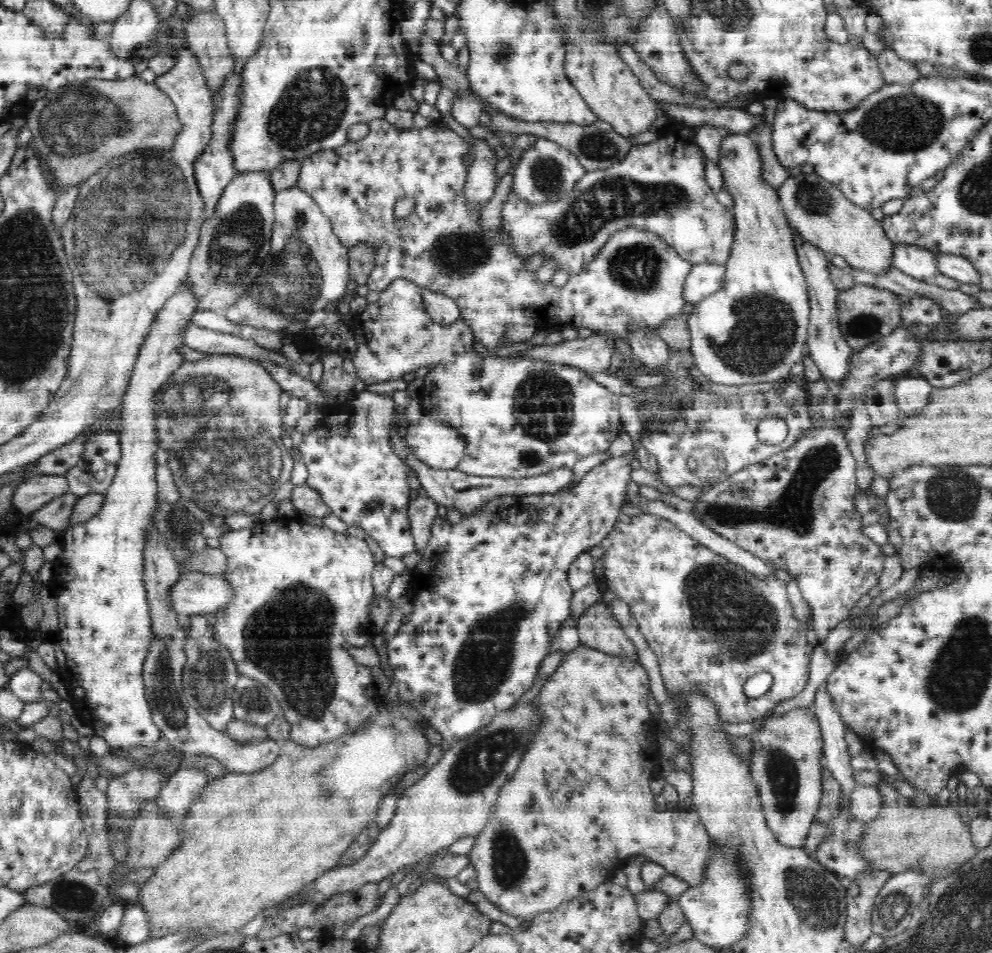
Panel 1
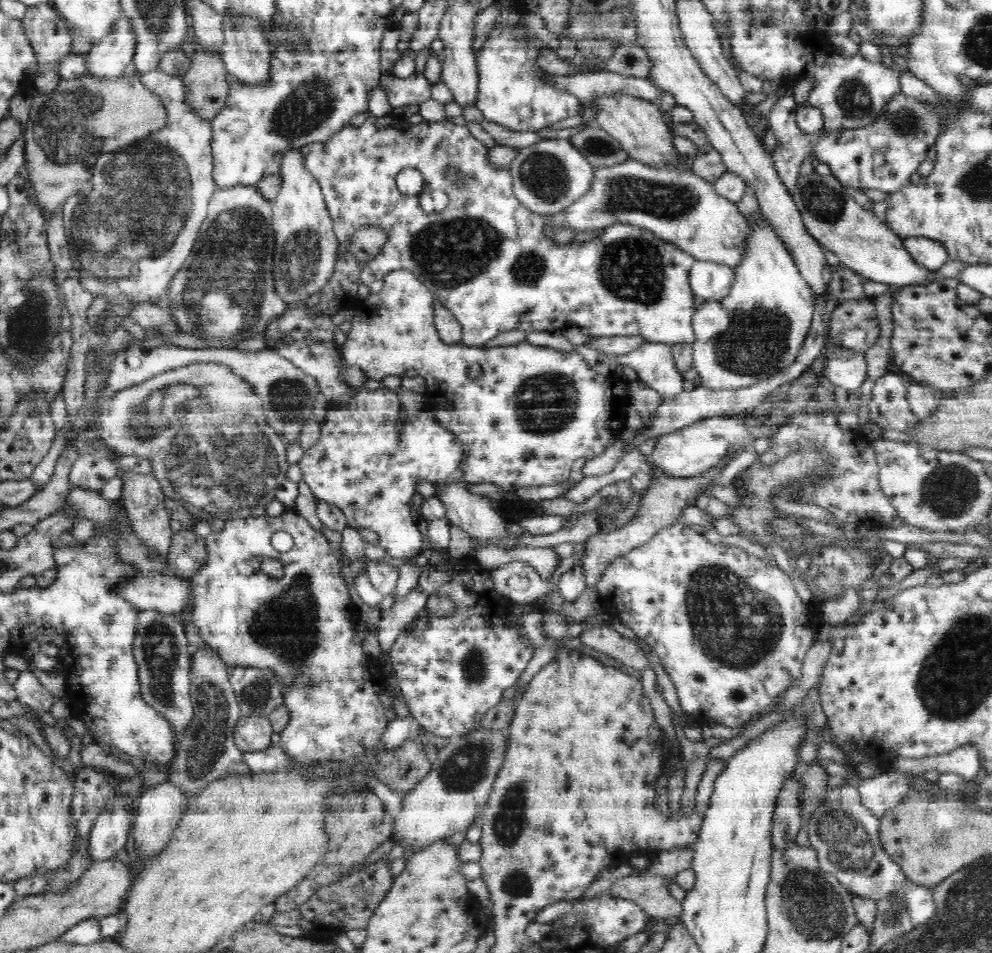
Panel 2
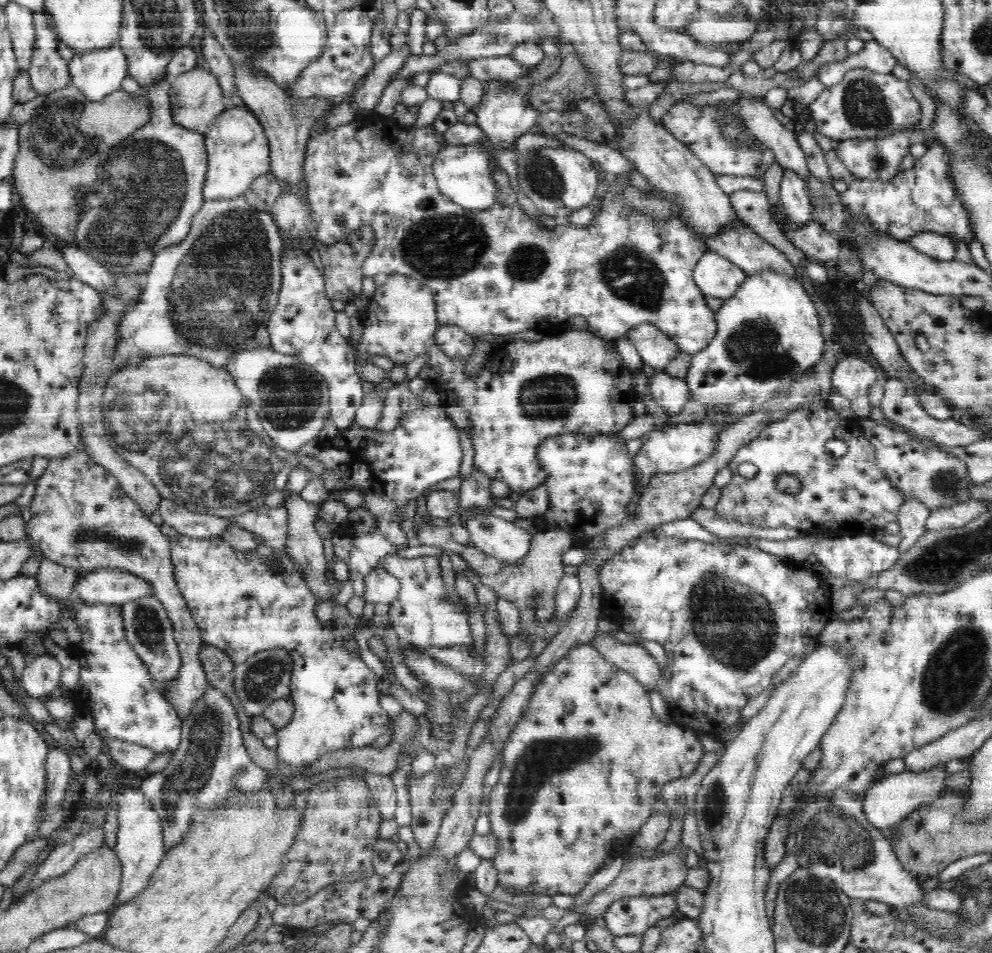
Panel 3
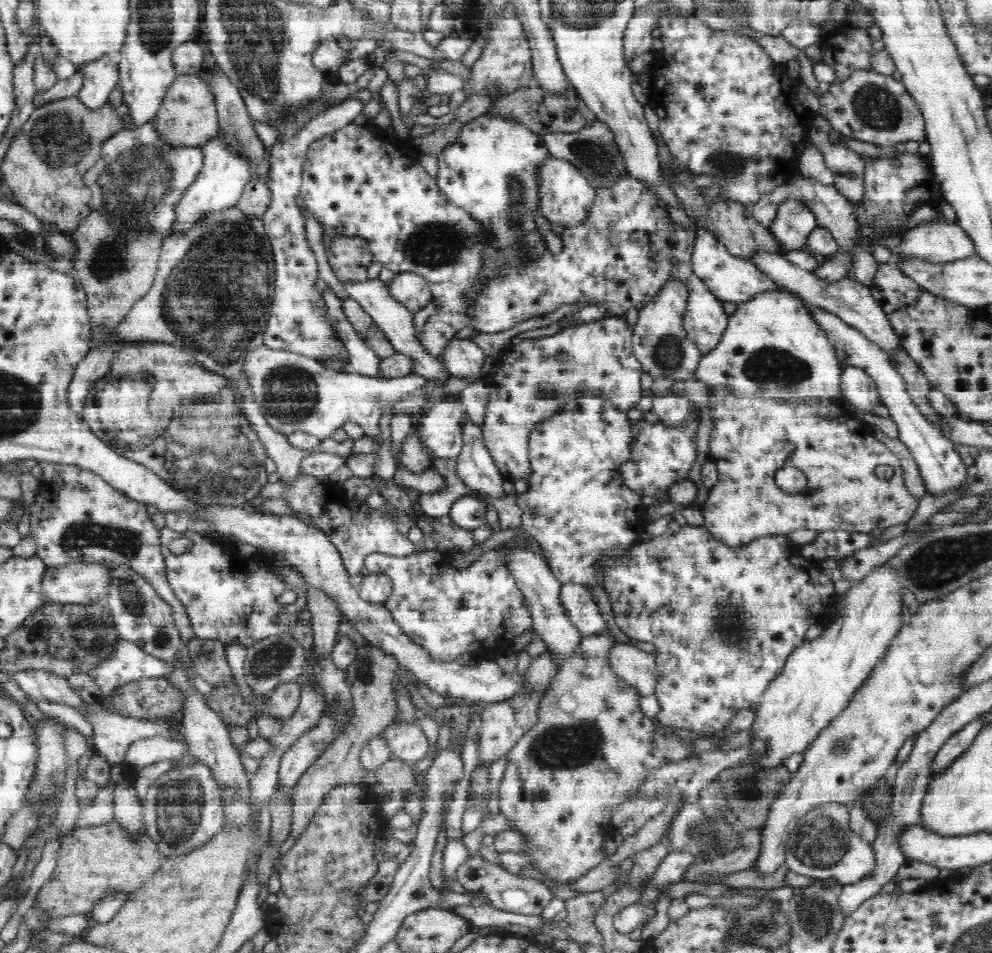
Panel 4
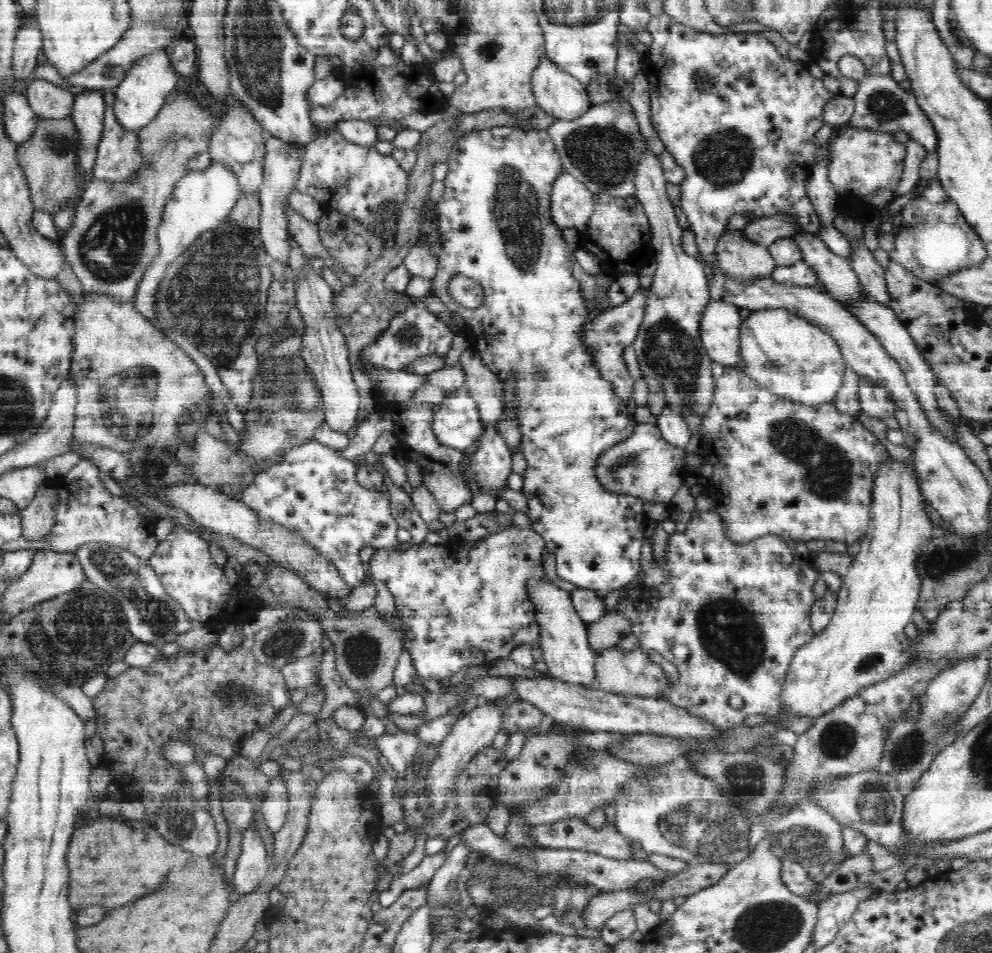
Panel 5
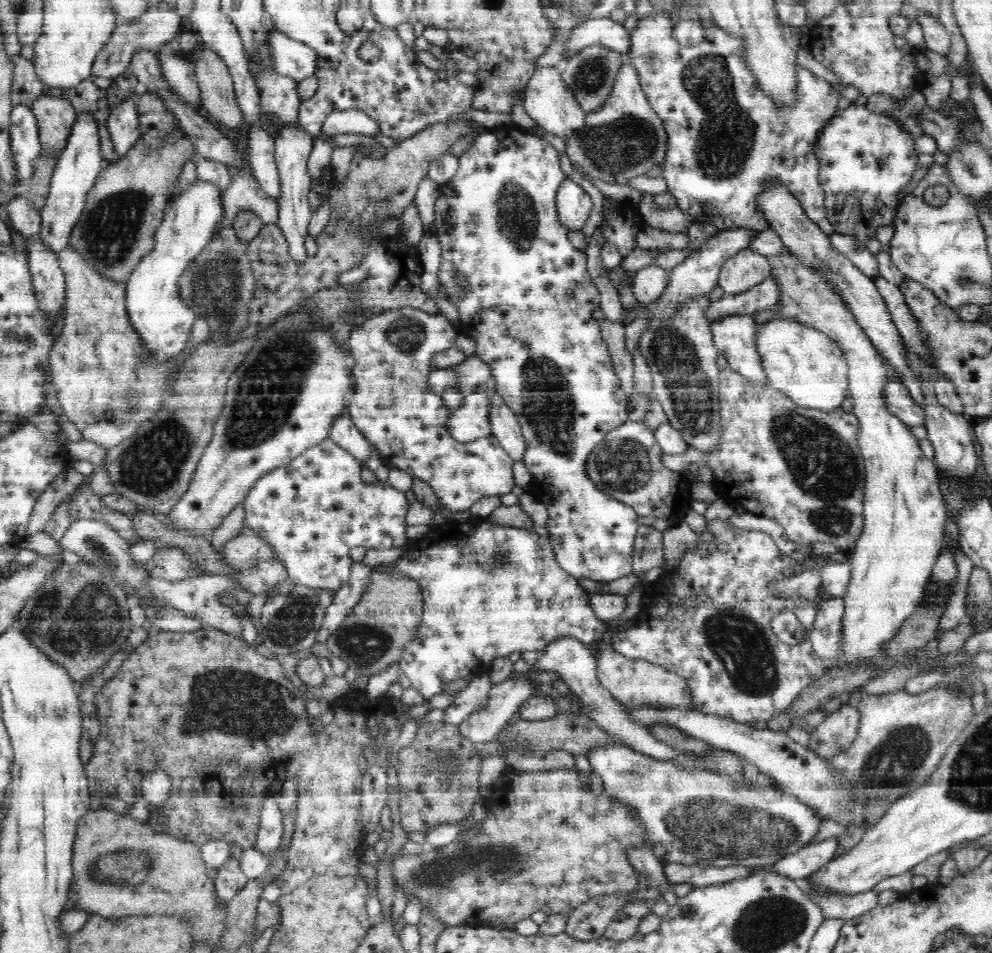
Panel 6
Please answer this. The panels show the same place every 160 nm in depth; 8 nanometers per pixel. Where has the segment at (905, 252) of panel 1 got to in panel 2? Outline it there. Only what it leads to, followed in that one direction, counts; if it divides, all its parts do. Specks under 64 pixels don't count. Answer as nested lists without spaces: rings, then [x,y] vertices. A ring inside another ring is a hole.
[[[926,238],[903,239],[903,246],[912,259],[925,271],[938,271],[949,260],[948,252],[941,242]]]

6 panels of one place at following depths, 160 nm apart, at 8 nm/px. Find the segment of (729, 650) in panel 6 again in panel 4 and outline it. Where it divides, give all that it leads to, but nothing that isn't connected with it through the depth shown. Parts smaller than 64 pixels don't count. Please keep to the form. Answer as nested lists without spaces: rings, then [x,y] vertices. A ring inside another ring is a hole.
[[[684,524],[680,532],[665,532],[659,537],[647,541],[638,542],[628,552],[616,560],[598,560],[593,566],[600,571],[600,583],[609,596],[611,608],[615,616],[615,622],[619,628],[628,636],[632,642],[652,642],[656,647],[653,655],[656,659],[659,682],[656,686],[655,695],[660,703],[660,712],[655,716],[665,726],[686,729],[694,733],[703,735],[713,735],[722,733],[730,726],[730,720],[742,709],[756,711],[760,705],[766,688],[776,679],[784,669],[787,658],[805,641],[806,632],[812,624],[818,622],[820,614],[826,612],[830,598],[834,596],[835,586],[833,580],[818,570],[818,562],[812,562],[812,572],[810,564],[803,563],[803,556],[799,554],[797,548],[789,544],[784,535],[770,535],[757,538],[752,542],[740,546],[728,546],[716,540],[705,526],[691,526]]]

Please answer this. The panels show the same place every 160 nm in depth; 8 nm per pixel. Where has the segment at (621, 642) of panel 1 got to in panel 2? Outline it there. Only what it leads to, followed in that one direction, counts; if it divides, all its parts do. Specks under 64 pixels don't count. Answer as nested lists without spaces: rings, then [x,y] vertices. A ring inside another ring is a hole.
[[[614,625],[592,627],[584,630],[578,637],[583,645],[620,660],[626,667],[644,671],[649,666],[648,658],[639,645],[617,633]]]

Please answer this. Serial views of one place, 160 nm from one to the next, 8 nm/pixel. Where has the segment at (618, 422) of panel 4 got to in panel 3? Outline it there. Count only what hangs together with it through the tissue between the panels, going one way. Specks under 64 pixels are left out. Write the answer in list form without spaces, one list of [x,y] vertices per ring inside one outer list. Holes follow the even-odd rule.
[[[566,433],[545,438],[538,445],[538,463],[548,473],[548,478],[543,482],[547,488],[548,508],[542,515],[548,529],[562,530],[568,533],[577,546],[586,544],[598,534],[604,534],[612,526],[618,526],[628,520],[628,504],[634,500],[635,493],[633,479],[633,460],[630,459],[628,448],[624,439],[616,433],[594,433],[591,439],[588,435]]]

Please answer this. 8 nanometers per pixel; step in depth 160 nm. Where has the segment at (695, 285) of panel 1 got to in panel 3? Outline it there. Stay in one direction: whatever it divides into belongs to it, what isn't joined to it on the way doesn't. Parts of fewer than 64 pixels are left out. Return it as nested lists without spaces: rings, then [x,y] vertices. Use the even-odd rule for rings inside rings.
[[[708,251],[698,260],[693,271],[693,279],[702,294],[723,299],[732,298],[746,276],[730,260]]]

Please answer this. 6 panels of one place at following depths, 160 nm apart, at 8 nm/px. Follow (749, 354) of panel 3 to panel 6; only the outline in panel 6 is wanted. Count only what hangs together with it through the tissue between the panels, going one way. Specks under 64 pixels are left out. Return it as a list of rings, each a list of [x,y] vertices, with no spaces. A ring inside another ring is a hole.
[[[773,318],[757,328],[756,350],[769,387],[783,392],[798,406],[824,412],[840,408],[849,385],[849,370],[842,349],[826,334],[792,321]]]

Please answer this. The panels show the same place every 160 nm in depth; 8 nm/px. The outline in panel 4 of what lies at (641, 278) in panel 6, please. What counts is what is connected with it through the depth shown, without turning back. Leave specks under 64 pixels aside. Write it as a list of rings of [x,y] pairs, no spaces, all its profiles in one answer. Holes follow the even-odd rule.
[[[612,316],[573,324],[554,336],[524,339],[515,347],[509,343],[492,359],[492,364],[496,364],[495,375],[482,378],[490,388],[490,398],[481,429],[484,444],[504,480],[530,479],[528,439],[535,424],[553,417],[582,391],[590,390],[624,412],[639,402],[643,368],[632,350],[633,333],[625,316],[618,319]]]

